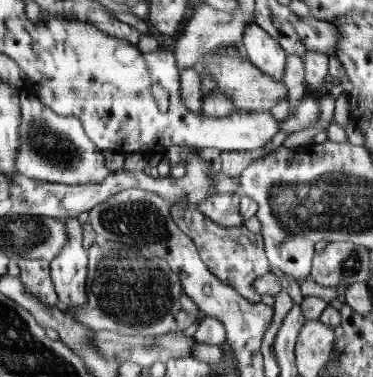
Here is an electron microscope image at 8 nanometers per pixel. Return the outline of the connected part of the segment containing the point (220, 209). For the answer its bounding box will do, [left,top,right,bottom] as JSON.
[195,192,245,227]

